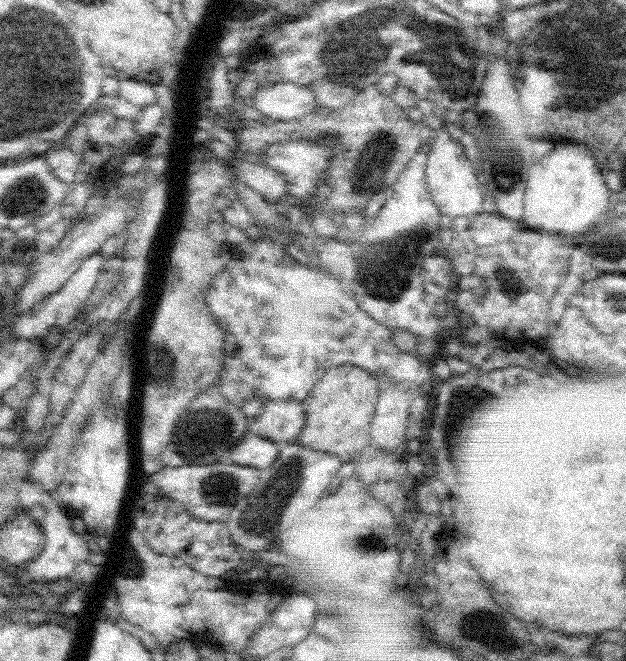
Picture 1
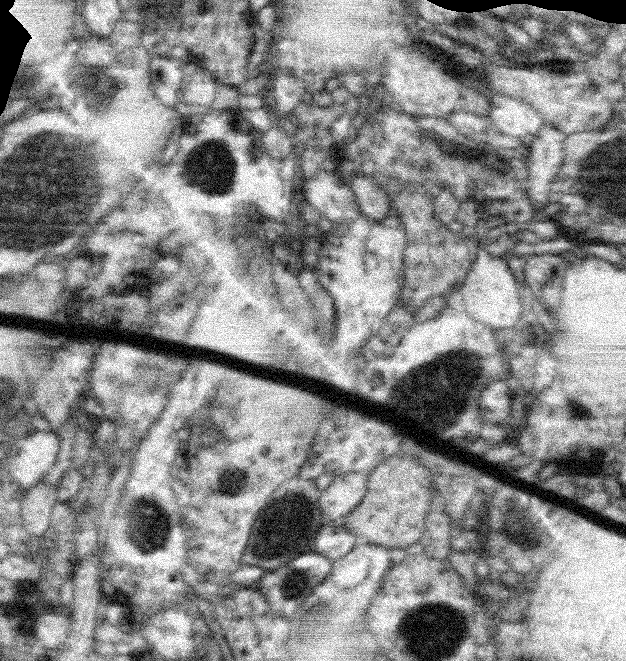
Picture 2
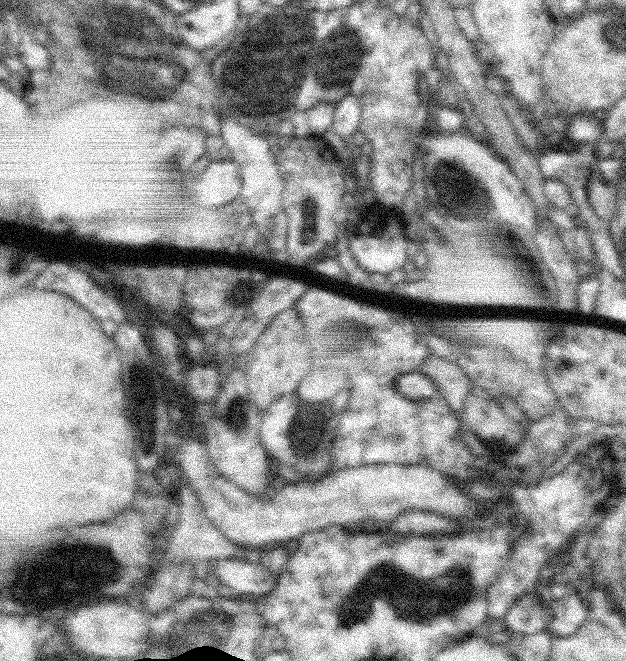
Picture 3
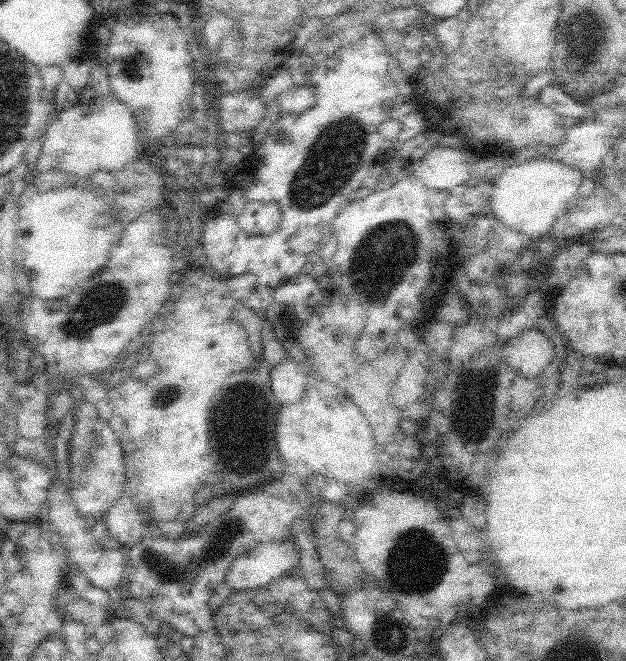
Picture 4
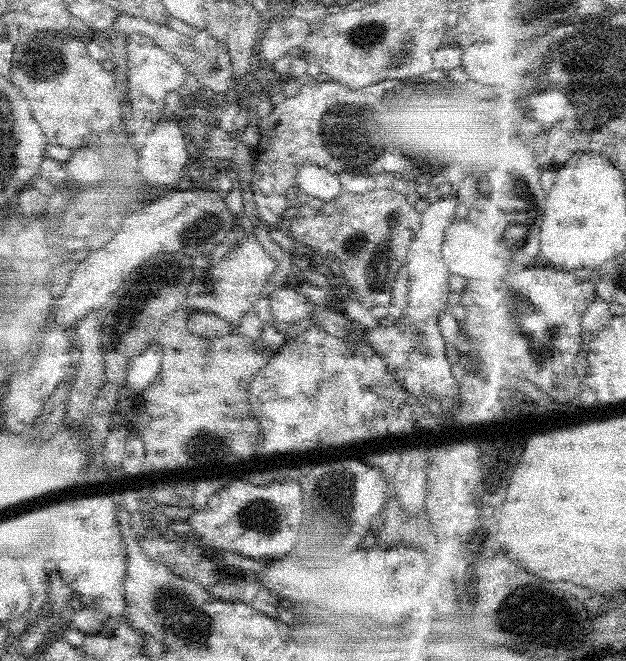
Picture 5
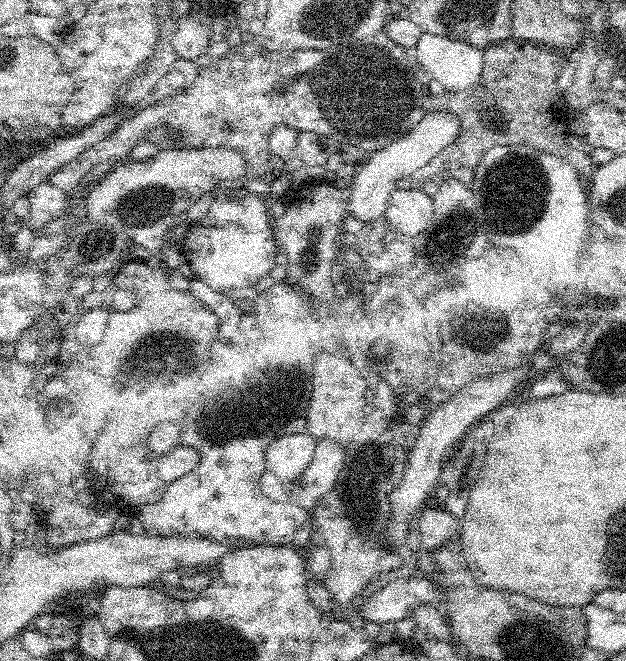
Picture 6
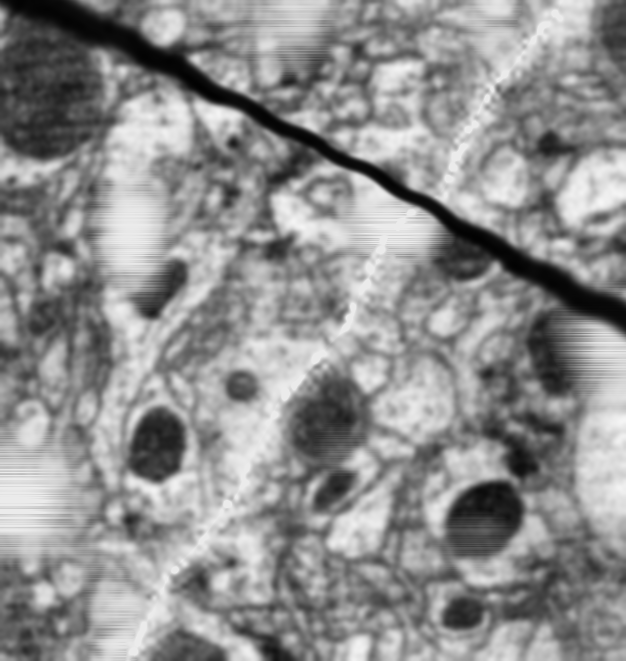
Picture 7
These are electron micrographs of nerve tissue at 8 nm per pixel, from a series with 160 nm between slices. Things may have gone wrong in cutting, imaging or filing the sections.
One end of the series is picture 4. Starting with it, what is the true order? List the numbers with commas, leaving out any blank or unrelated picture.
4, 7, 2, 1, 5, 3, 6

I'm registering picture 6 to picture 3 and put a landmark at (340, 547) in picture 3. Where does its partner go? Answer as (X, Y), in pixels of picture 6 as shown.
(253, 596)

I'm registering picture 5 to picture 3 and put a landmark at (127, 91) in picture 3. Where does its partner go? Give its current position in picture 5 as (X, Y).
(568, 129)

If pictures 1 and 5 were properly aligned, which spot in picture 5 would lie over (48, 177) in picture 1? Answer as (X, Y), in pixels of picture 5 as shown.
(1, 268)

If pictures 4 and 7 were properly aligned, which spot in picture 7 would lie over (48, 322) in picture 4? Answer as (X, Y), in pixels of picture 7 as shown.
(121, 295)

